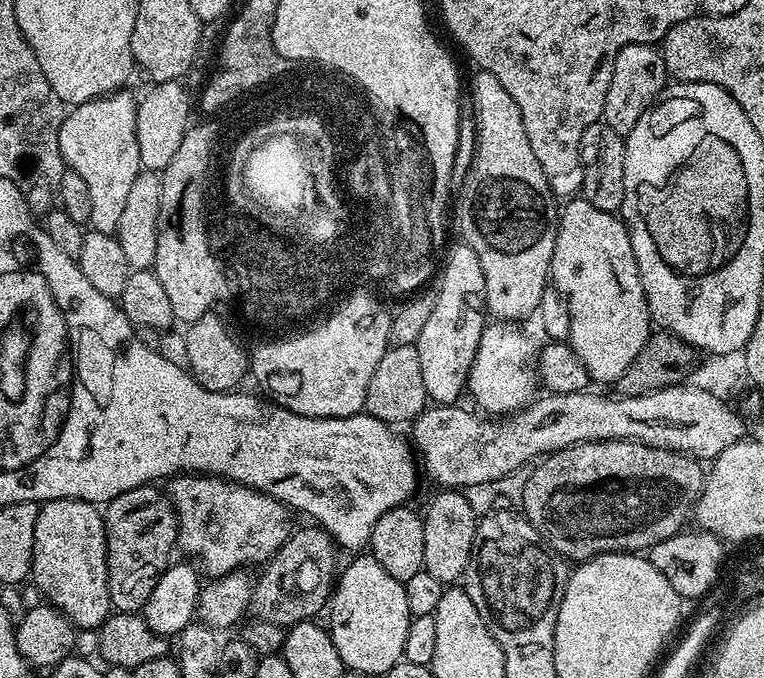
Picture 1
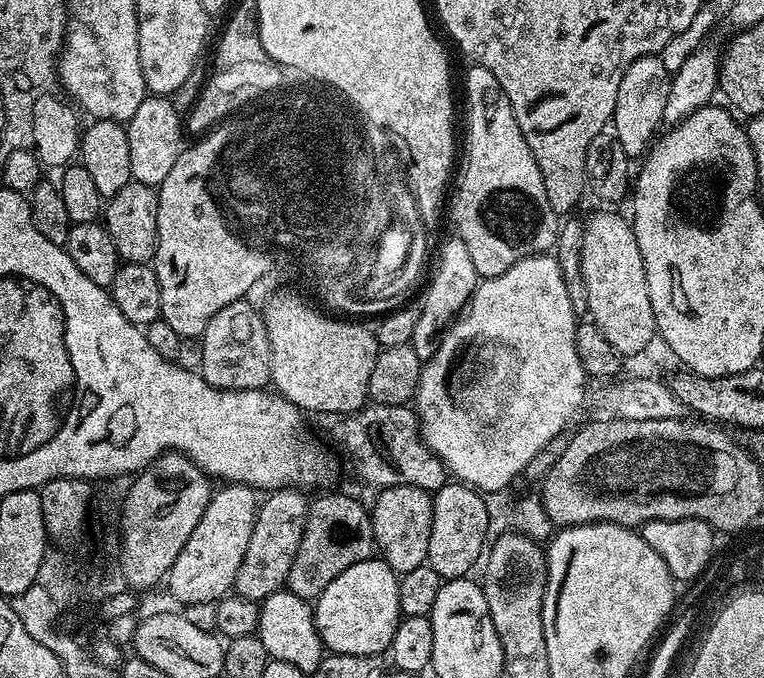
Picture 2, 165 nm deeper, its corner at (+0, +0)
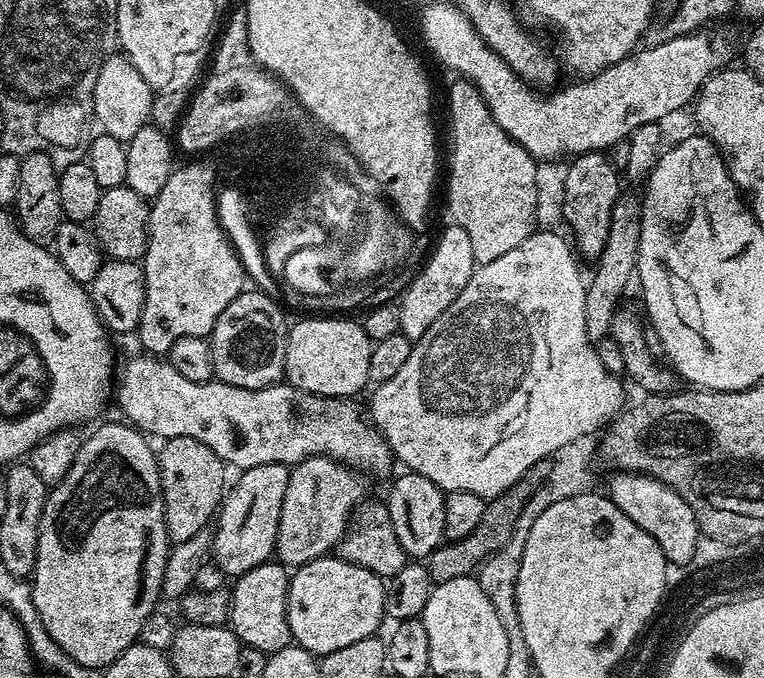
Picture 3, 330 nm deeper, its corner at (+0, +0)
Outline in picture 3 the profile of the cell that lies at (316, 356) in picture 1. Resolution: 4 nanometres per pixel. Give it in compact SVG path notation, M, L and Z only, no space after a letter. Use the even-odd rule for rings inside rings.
M304 318L308 320L300 320L291 325L288 330L288 341L286 342L286 366L284 367L284 375L287 383L292 387L300 389L301 393L310 396L334 396L337 398L352 398L355 397L355 392L360 392L364 387L369 387L370 381L370 354L372 353L373 340L364 332L363 323L352 321L352 318L330 318L334 320L320 320L324 318Z

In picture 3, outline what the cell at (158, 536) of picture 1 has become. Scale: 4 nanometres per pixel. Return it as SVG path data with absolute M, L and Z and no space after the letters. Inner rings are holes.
M170 438L158 448L160 481L164 491L164 521L168 527L169 541L181 544L192 540L203 528L209 527L217 515L226 495L223 460L198 438Z

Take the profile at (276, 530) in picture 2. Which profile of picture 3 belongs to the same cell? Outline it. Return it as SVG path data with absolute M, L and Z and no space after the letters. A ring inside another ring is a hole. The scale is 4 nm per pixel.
M311 456L288 475L278 522L275 559L285 566L299 566L327 556L350 528L350 521L365 499L364 484L353 469L329 456Z

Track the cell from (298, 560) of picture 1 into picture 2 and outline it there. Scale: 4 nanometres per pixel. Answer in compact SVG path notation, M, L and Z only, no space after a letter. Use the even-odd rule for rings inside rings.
M328 492L325 496L313 499L308 506L308 521L304 527L304 537L298 546L298 554L294 554L294 566L290 566L290 574L286 585L287 591L293 592L298 598L309 602L315 601L317 596L342 574L352 564L357 564L363 560L373 559L376 539L372 529L372 517L369 509L364 508L352 496L347 496L344 492Z

